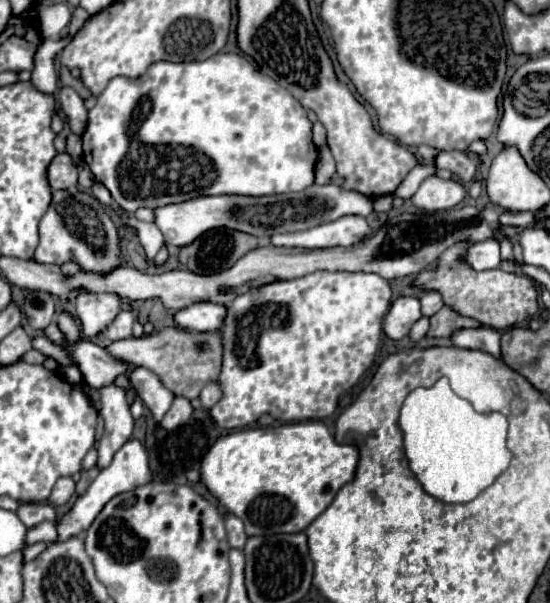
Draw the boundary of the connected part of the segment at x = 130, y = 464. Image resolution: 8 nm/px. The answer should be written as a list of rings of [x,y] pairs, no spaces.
[[[130,439],[128,443],[122,445],[122,449],[114,455],[112,463],[100,471],[100,475],[92,481],[92,485],[88,487],[88,491],[78,497],[78,501],[72,505],[72,509],[60,517],[56,521],[56,531],[58,531],[58,541],[68,541],[70,537],[76,537],[76,535],[82,535],[90,525],[92,521],[96,519],[96,515],[102,511],[102,507],[106,505],[106,501],[110,501],[114,495],[118,493],[124,493],[124,491],[130,491],[130,489],[136,489],[138,485],[146,485],[150,483],[154,477],[154,473],[150,471],[150,465],[148,465],[148,455],[146,455],[146,449],[142,447],[140,441],[136,439]]]

